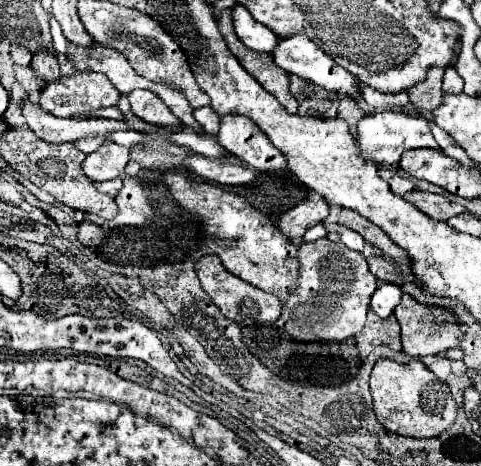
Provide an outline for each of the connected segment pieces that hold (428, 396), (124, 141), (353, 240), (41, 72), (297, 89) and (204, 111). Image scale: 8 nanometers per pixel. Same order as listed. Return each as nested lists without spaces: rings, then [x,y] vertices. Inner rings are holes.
[[[378,360],[370,374],[370,392],[378,422],[400,436],[434,438],[448,430],[456,420],[456,402],[448,384],[438,380],[420,360],[412,360],[408,364]]]
[[[130,130],[130,132],[116,132],[116,134],[112,134],[110,138],[112,138],[116,144],[126,146],[126,148],[130,148],[130,146],[134,146],[134,144],[140,144],[140,140],[142,140],[140,132],[134,132],[134,130]]]
[[[322,222],[322,224],[324,224],[324,228],[326,228],[328,232],[336,232],[336,234],[340,236],[340,242],[342,242],[342,244],[346,244],[348,248],[354,248],[354,250],[362,252],[362,238],[360,238],[358,232],[346,228],[346,226],[340,226],[340,224],[336,224],[336,222]]]
[[[38,50],[32,58],[32,70],[36,72],[36,76],[42,84],[58,80],[60,78],[60,66],[58,66],[54,50]]]
[[[290,76],[290,88],[294,98],[298,100],[300,116],[316,116],[316,118],[334,118],[338,110],[338,94],[328,92],[312,82],[306,82],[298,76]]]
[[[202,106],[194,110],[194,118],[196,122],[204,128],[204,132],[208,134],[216,134],[218,126],[220,126],[220,116],[210,108],[210,106]]]

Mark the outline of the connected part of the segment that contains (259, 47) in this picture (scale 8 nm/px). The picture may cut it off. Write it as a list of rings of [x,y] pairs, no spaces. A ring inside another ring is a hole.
[[[238,4],[232,10],[232,18],[234,18],[234,30],[246,48],[256,52],[268,52],[268,54],[276,50],[280,38],[268,26],[254,20],[244,6]]]

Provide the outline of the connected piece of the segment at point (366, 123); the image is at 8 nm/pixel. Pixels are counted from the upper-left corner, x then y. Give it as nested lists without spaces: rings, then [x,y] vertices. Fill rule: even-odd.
[[[380,112],[380,114],[372,114],[372,116],[362,118],[358,122],[356,144],[358,144],[360,152],[364,154],[364,158],[370,162],[376,162],[378,166],[398,164],[400,156],[412,148],[434,148],[434,150],[438,150],[438,142],[434,140],[434,136],[430,132],[428,120],[410,116],[410,114],[402,114],[402,112]]]

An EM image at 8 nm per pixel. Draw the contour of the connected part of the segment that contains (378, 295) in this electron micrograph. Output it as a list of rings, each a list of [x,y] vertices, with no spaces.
[[[386,282],[378,286],[378,290],[372,296],[370,306],[380,318],[388,318],[394,312],[394,308],[400,304],[400,298],[402,298],[402,288],[398,284]]]

